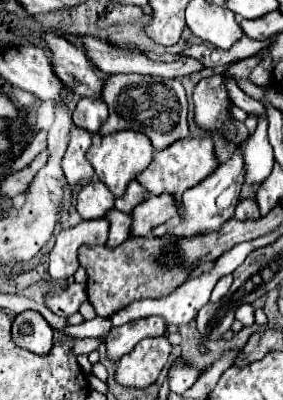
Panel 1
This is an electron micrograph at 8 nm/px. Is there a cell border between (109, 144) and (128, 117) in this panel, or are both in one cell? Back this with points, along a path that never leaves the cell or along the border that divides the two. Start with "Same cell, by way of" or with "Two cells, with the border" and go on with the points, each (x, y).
Two cells, with the border (97, 137), (121, 130), (139, 131), (140, 133), (145, 133), (150, 138), (155, 150)

